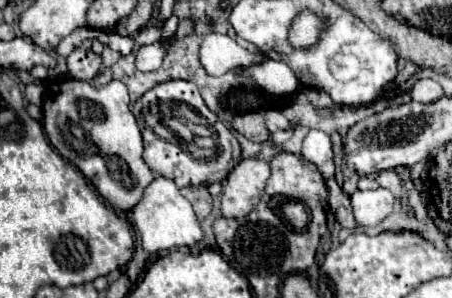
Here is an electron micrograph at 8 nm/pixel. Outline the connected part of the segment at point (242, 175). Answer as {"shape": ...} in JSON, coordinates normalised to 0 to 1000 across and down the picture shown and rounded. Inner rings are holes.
{"shape":[[[546,527],[511,574],[502,621],[489,654],[493,728],[538,728],[582,648],[582,628],[595,601],[595,547],[569,527]]]}

